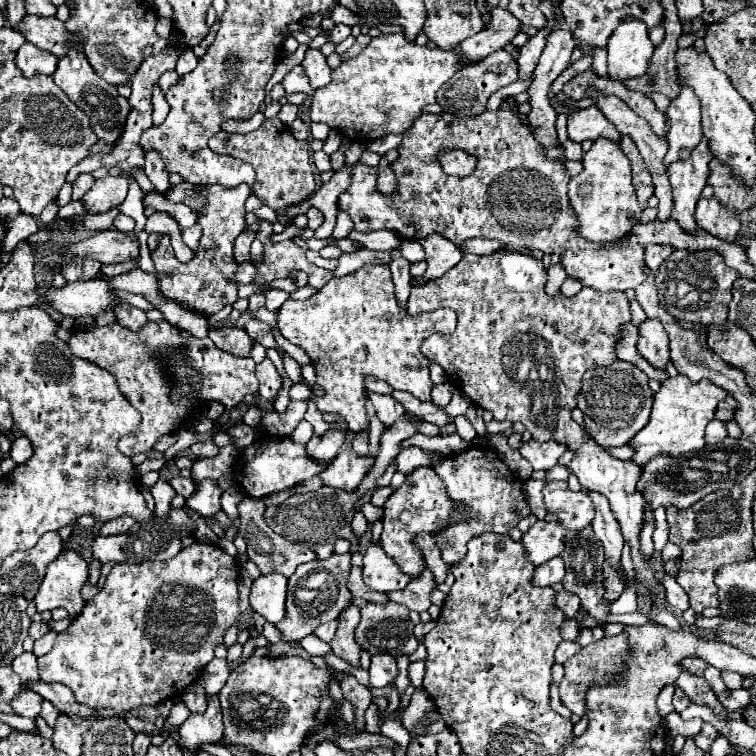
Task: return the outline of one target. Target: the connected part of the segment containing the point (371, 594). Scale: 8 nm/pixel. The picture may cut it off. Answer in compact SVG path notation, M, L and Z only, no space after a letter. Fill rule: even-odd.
M353 567L351 569L349 579L347 579L347 589L351 591L353 597L363 597L363 599L373 601L373 603L387 603L387 595L375 593L375 591L367 589L367 585L363 583L363 575L361 575L361 569L359 567Z

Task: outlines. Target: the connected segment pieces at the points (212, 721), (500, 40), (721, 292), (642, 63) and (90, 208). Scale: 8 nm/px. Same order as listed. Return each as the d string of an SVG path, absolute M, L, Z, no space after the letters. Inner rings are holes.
M209 697L209 705L205 713L191 713L191 717L181 725L177 731L181 743L195 751L201 743L215 743L223 737L223 721L221 721L221 707L219 697Z
M493 9L491 13L491 25L477 35L465 39L459 43L459 51L465 57L471 57L471 63L477 63L479 59L495 53L497 49L503 49L511 43L511 39L517 35L519 19L511 15L507 9Z
M707 249L699 253L691 251L673 251L669 259L657 269L655 283L659 291L659 301L675 319L687 319L691 323L723 327L727 321L727 305L731 301L731 287L739 273L725 265L723 255ZM681 289L691 289L689 293Z
M627 17L607 41L607 73L615 81L627 81L647 71L653 43L643 21Z
M121 173L119 177L107 175L103 179L97 179L95 185L81 199L85 211L91 215L99 215L113 207L119 207L127 197L127 187L131 179L133 177L129 173Z

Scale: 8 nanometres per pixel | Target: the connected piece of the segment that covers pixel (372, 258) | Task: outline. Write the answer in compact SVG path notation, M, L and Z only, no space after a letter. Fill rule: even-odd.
M366 248L351 253L344 253L338 258L338 266L333 274L335 277L342 277L360 269L367 263L389 265L391 263L391 253L387 253L387 251L372 251Z

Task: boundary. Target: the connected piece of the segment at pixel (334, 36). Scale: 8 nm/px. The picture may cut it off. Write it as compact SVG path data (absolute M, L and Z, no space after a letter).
M337 25L337 27L333 27L331 29L331 33L329 33L329 41L333 43L333 45L339 45L343 39L347 39L351 35L351 27L345 27L345 25Z

